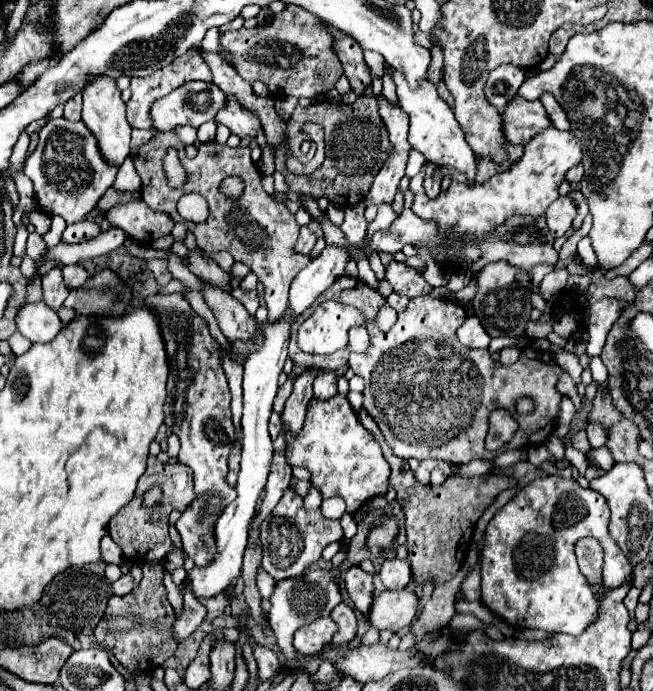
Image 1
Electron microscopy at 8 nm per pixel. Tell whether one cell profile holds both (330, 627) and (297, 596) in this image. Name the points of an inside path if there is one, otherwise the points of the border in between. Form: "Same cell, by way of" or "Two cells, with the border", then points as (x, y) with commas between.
Two cells, with the border (296, 651), (294, 650), (292, 644), (295, 633), (299, 629), (301, 629), (301, 627), (313, 624), (313, 621), (320, 620), (321, 617), (330, 616)

